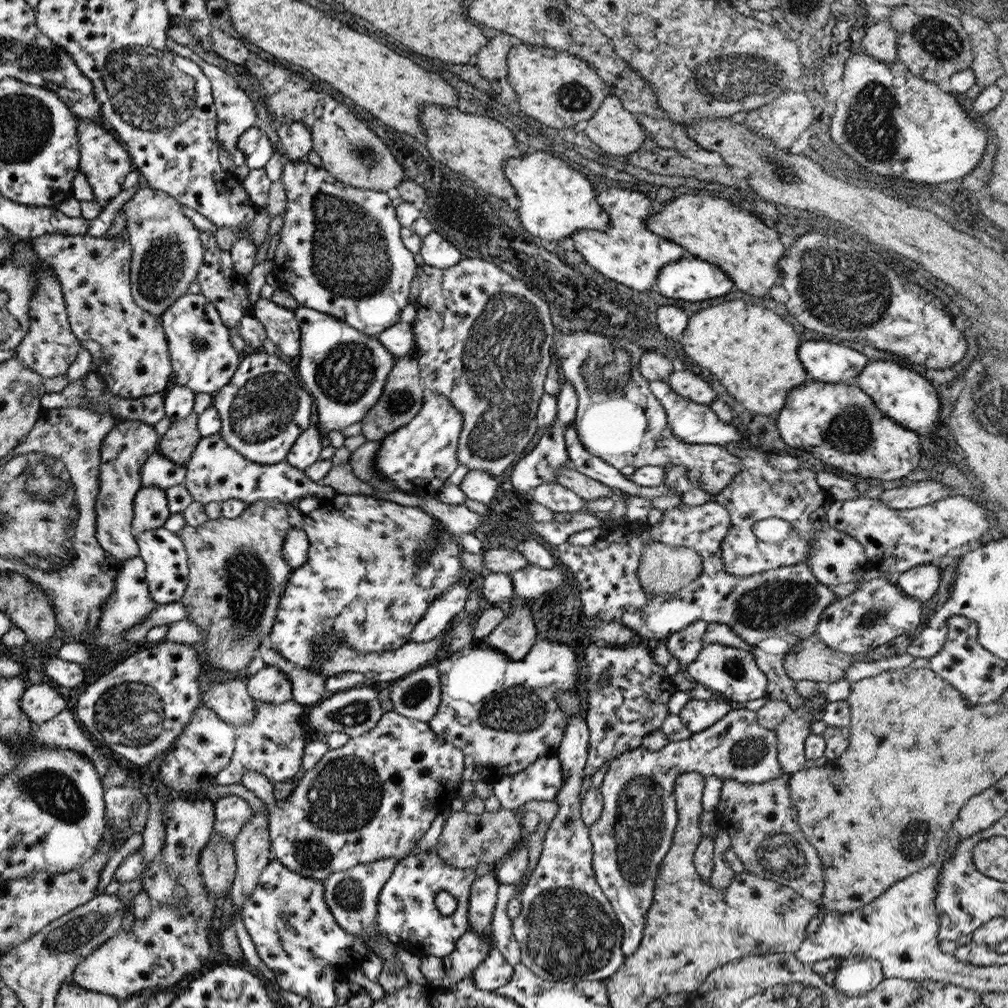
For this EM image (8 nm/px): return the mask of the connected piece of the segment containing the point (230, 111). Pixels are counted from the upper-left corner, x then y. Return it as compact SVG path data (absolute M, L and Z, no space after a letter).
M166 37L165 44L167 45L167 48L172 50L176 55L193 61L193 64L195 64L201 70L202 74L209 80L216 117L215 144L217 144L217 148L221 148L231 155L231 160L235 167L241 166L241 164L244 164L244 156L239 152L236 144L239 136L256 122L257 116L254 112L253 102L247 98L247 95L237 84L236 80L233 80L229 74L225 74L225 71L219 70L217 66L207 64L207 62L205 62L198 54L195 54L189 46L177 44L169 37Z

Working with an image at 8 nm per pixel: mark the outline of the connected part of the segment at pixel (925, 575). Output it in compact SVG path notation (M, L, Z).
M933 562L908 569L892 580L905 596L923 602L935 594L939 578L939 567Z

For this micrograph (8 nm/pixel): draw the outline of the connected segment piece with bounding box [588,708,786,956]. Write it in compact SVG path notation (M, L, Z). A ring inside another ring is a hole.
M731 709L721 720L718 720L715 724L709 726L701 732L690 733L690 737L682 741L668 743L664 748L660 748L655 752L643 750L641 747L637 747L627 752L622 752L619 756L614 756L610 760L607 771L604 774L604 777L601 781L600 793L602 794L602 809L600 815L595 820L594 824L591 824L591 827L588 828L588 835L590 843L592 844L592 871L599 885L599 888L602 890L602 893L607 897L610 907L616 916L616 919L619 921L620 927L622 928L622 943L621 943L621 952L623 956L629 956L635 949L639 946L640 938L642 937L642 930L644 927L645 913L649 908L649 905L652 901L652 892L654 887L654 878L656 877L658 866L660 865L661 859L665 856L669 845L671 844L672 835L674 832L674 827L677 824L677 813L674 805L674 796L673 796L673 785L675 777L684 772L696 772L702 774L703 776L716 776L717 778L727 779L727 780L736 780L740 783L751 783L757 784L765 782L766 780L771 780L775 777L780 777L781 775L786 776L785 772L779 766L778 760L776 759L776 736L775 731L763 728L759 726L756 721L756 712L753 710L744 709Z

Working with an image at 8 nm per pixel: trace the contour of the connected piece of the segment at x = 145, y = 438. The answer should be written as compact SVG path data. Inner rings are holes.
M119 420L103 437L99 447L99 484L94 508L94 535L99 547L121 563L138 557L135 533L130 525L132 502L135 493L140 489L138 470L145 459L155 452L157 442L158 437L153 426L138 420Z

